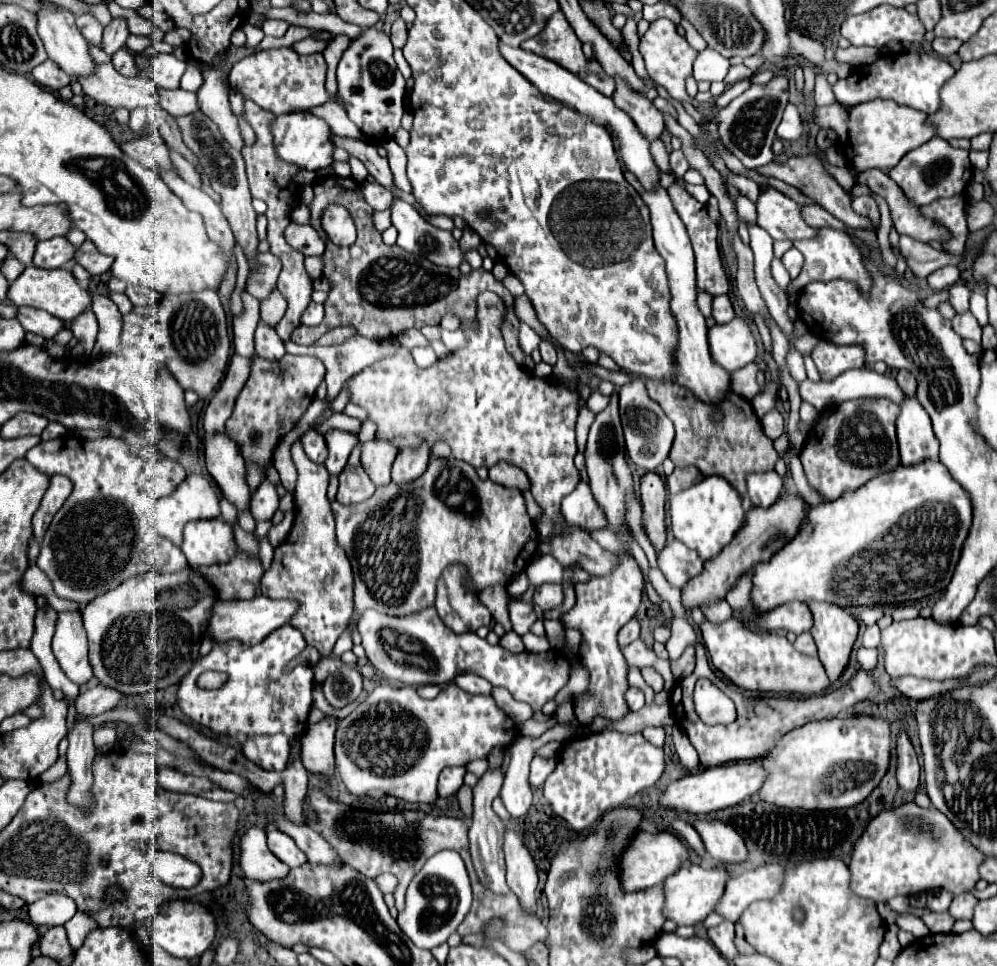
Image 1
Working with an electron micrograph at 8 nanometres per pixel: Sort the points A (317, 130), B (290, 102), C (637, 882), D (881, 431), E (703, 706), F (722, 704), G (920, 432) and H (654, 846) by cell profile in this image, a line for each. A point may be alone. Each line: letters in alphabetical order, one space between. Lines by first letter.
A
B
C H
D
E F
G

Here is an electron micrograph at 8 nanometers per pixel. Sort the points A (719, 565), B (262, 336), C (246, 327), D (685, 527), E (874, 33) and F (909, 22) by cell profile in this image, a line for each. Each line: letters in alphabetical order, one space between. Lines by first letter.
A
B
C
D
E F

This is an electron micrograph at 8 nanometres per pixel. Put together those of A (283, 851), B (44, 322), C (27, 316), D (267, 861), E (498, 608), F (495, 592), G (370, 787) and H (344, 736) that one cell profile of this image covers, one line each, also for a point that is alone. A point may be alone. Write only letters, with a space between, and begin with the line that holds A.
A
B C
D
E F
G H

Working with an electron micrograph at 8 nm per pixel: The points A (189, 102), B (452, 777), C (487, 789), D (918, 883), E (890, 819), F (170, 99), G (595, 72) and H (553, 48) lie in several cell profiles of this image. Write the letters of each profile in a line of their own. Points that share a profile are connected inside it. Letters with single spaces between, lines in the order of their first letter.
A F
B
C
D E
G H

